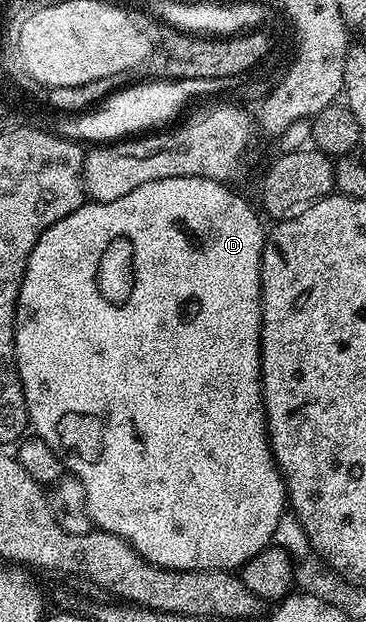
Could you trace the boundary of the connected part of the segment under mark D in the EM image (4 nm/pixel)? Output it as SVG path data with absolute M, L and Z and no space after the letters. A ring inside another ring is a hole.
M170 177L162 181L150 181L134 189L134 193L126 193L126 197L118 197L118 201L85 202L84 206L70 213L70 217L62 217L62 221L50 225L50 229L46 229L42 237L38 237L28 258L16 302L16 364L26 397L31 430L39 438L44 439L46 445L53 447L62 456L65 468L82 481L88 502L88 512L93 524L99 530L122 537L146 561L175 571L235 572L243 567L246 561L250 561L250 557L254 557L262 548L273 542L279 518L286 512L286 479L281 475L280 468L276 465L276 457L272 454L272 446L268 443L268 418L264 416L264 388L260 385L260 262L264 252L266 227L260 224L261 216L258 211L256 216L255 209L238 192L231 191L232 189L229 184L219 183L213 179Z

